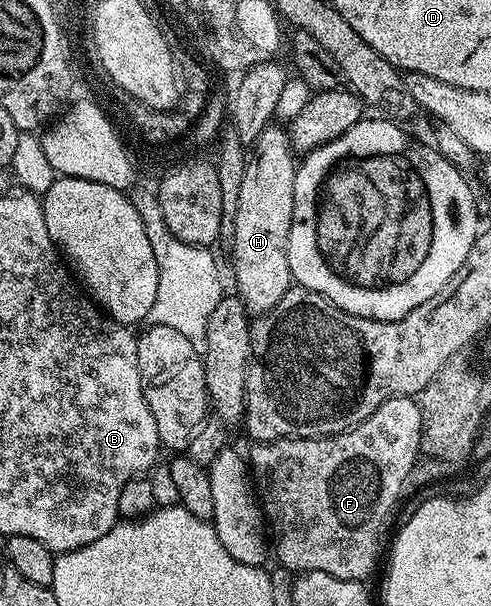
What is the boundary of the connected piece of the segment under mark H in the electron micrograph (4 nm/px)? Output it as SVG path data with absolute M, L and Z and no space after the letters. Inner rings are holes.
M277 124L260 132L248 154L240 200L236 200L234 225L234 282L236 293L247 311L270 310L292 285L288 264L288 236L294 219L294 185L296 154L291 149L290 135Z

